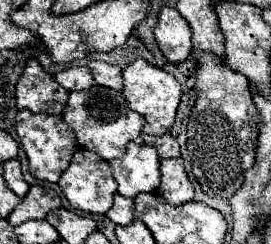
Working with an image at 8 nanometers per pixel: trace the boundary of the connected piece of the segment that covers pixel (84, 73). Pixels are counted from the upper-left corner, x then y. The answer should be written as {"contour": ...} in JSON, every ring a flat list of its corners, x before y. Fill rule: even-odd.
{"contour":[[73,66,73,68,67,68,63,72,59,72,55,76,55,80,69,92,73,90,87,90,95,84,95,80,91,78,91,72,87,66]]}

